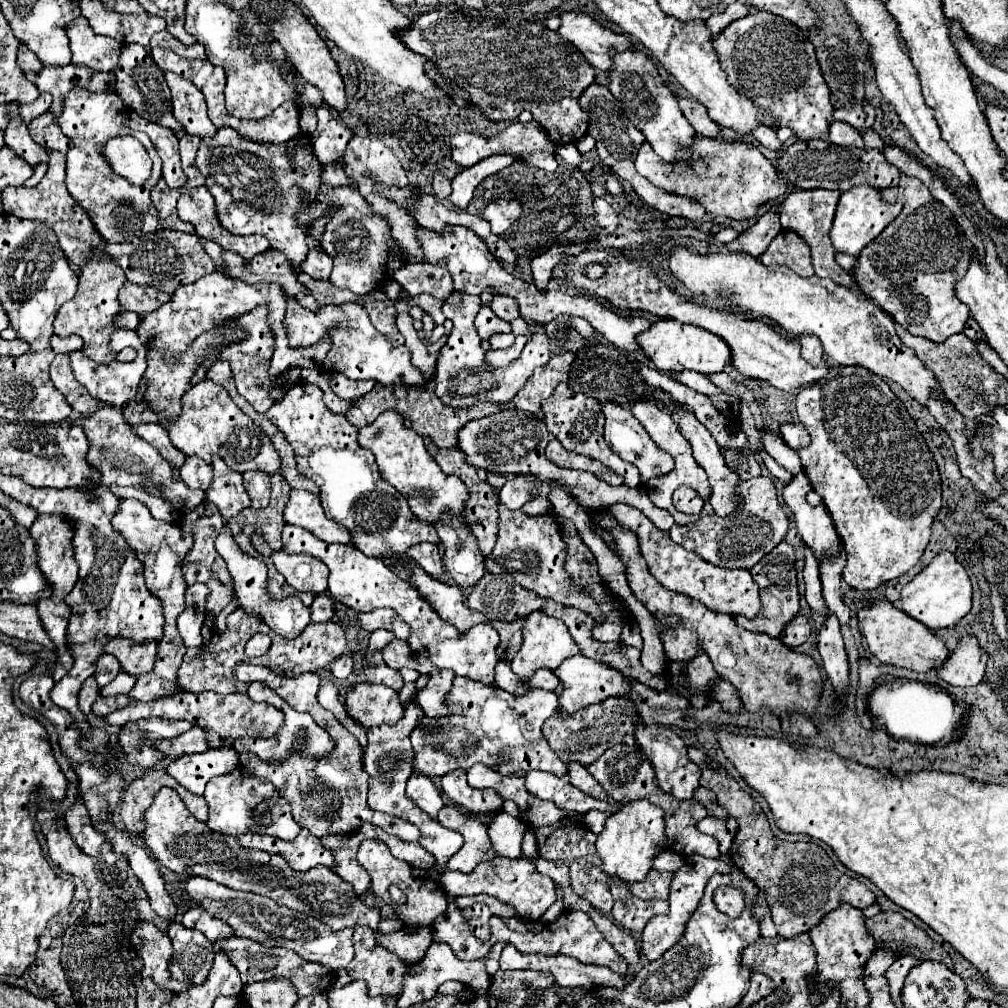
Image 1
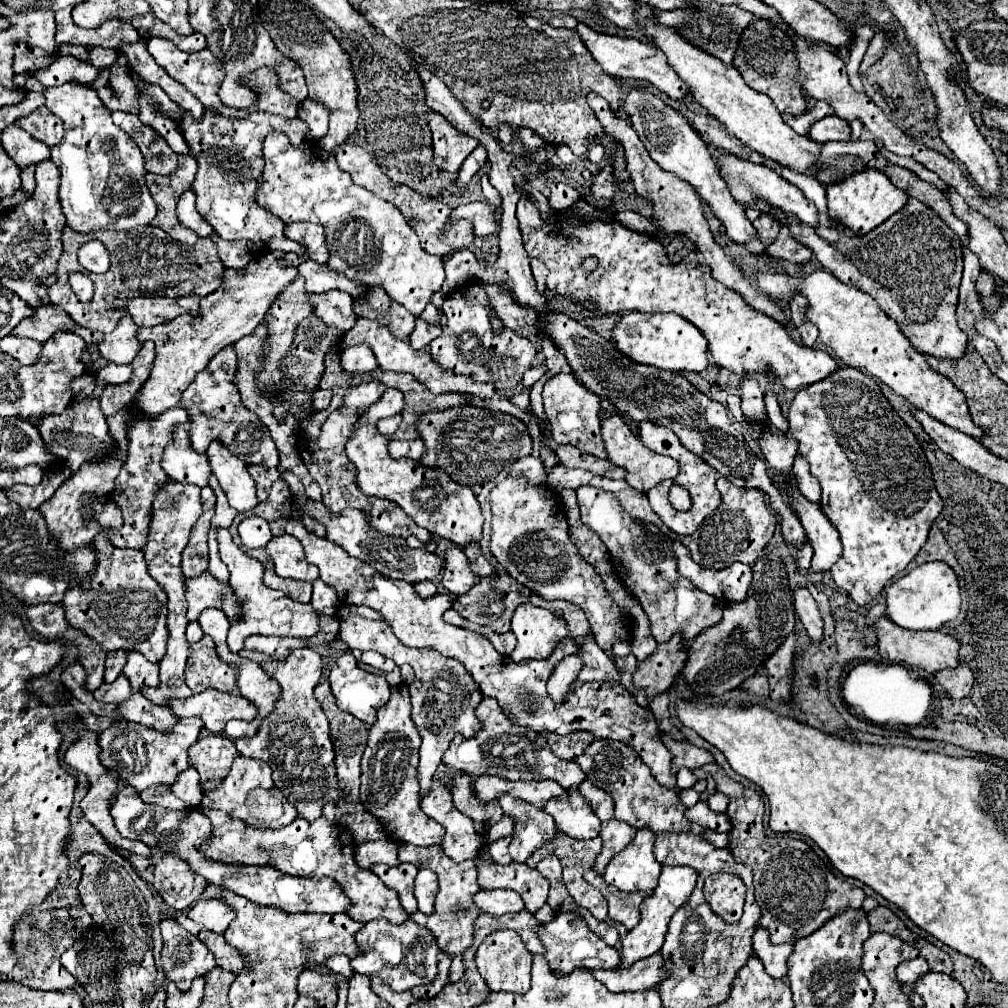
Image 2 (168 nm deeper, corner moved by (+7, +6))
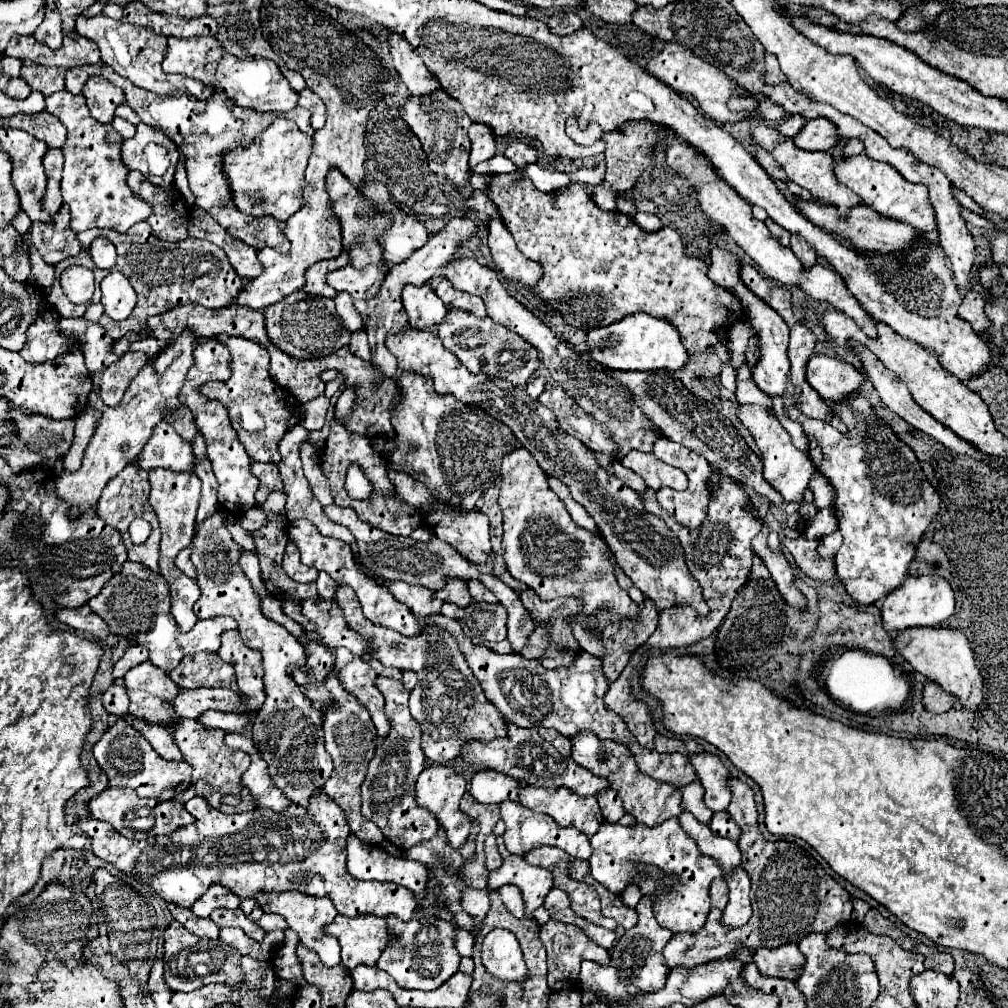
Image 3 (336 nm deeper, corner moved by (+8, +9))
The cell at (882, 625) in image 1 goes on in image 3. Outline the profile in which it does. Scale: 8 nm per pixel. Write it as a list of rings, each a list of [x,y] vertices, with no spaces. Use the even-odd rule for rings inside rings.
[[[908,628],[894,638],[894,646],[900,656],[928,680],[936,682],[944,692],[956,696],[960,708],[972,712],[984,710],[984,692],[982,692],[982,672],[974,660],[974,650],[970,648],[968,638],[960,630],[952,628]]]

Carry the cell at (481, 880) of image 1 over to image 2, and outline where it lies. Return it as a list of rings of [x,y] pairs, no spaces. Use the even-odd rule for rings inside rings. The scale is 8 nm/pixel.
[[[477,859],[479,887],[481,889],[511,889],[517,891],[525,903],[525,909],[535,913],[547,903],[549,881],[531,869],[527,863],[509,863],[499,865],[495,861]]]

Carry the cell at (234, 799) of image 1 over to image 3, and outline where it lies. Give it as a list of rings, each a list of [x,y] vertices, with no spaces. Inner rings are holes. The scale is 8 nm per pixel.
[[[252,754],[252,764],[242,776],[242,784],[250,790],[254,800],[258,802],[258,808],[270,808],[274,812],[286,810],[292,802],[282,794],[280,788],[274,786],[266,762],[260,758],[260,754]]]

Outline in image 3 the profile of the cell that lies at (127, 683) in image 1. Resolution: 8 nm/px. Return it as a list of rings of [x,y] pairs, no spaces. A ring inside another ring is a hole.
[[[122,684],[110,686],[102,696],[102,704],[104,704],[108,714],[112,714],[116,718],[122,718],[128,712],[128,704],[130,704],[130,700],[126,696],[126,688]]]

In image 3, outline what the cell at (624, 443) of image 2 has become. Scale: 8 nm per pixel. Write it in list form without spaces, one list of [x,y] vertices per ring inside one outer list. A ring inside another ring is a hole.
[[[630,452],[622,458],[622,466],[634,470],[640,474],[648,488],[660,490],[662,486],[674,488],[674,490],[686,490],[688,478],[682,470],[668,466],[666,462],[658,460],[654,454],[644,454],[644,452]]]

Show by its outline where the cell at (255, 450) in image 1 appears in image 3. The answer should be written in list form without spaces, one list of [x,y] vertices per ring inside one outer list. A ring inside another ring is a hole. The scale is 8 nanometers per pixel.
[[[228,338],[226,346],[232,352],[232,378],[228,382],[204,384],[202,394],[206,398],[220,400],[228,408],[232,426],[238,432],[238,438],[252,460],[278,464],[282,460],[282,456],[278,454],[278,442],[290,428],[300,422],[300,404],[290,392],[280,388],[270,378],[270,358],[264,346],[246,338]]]

